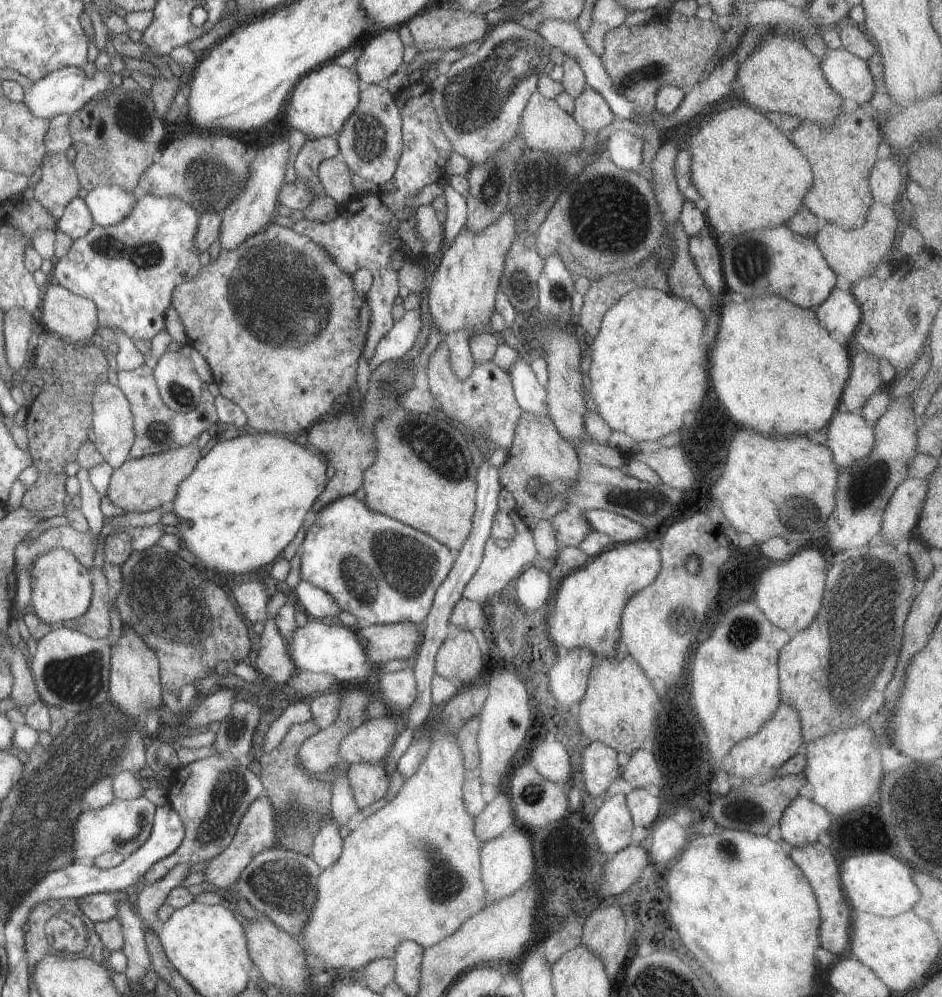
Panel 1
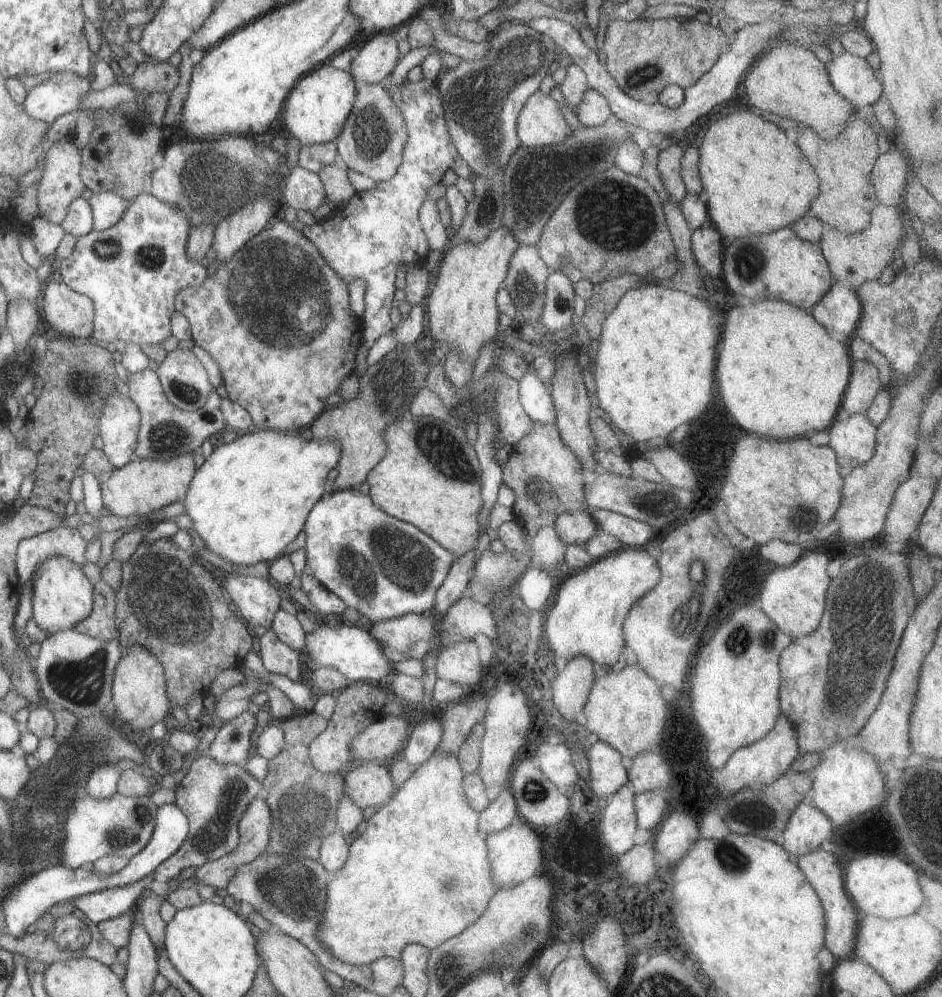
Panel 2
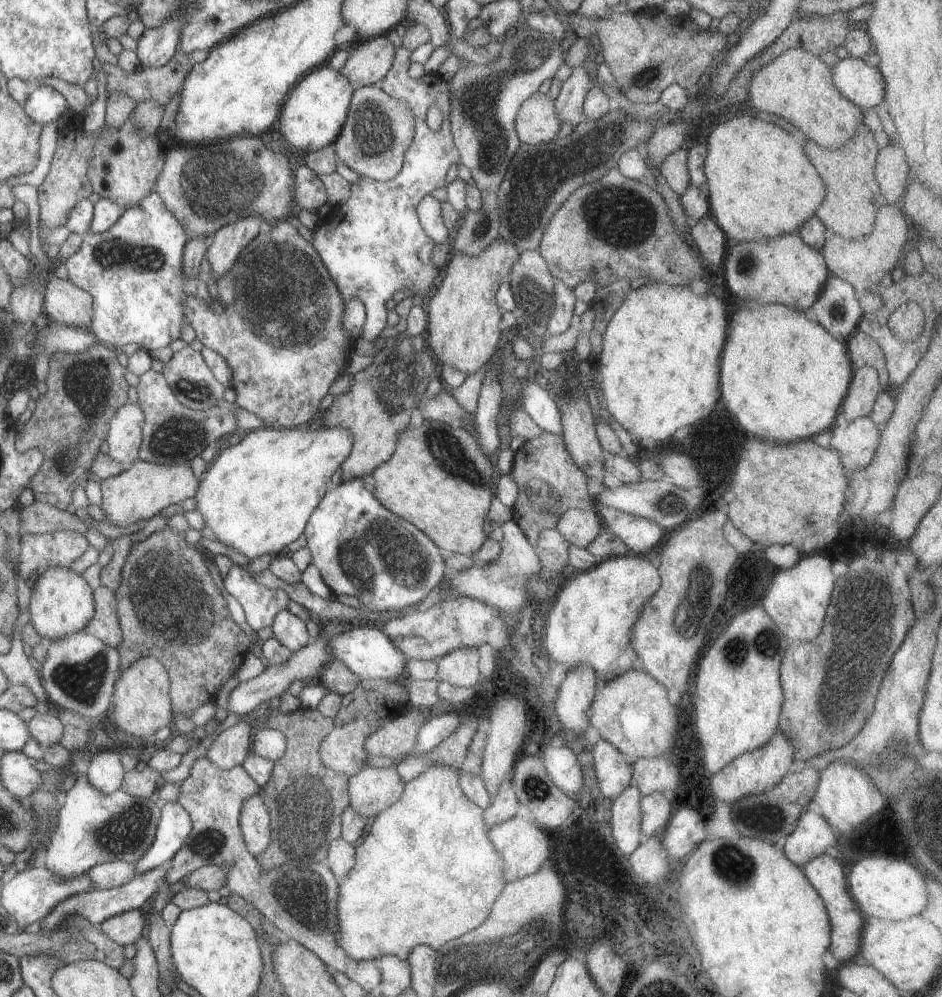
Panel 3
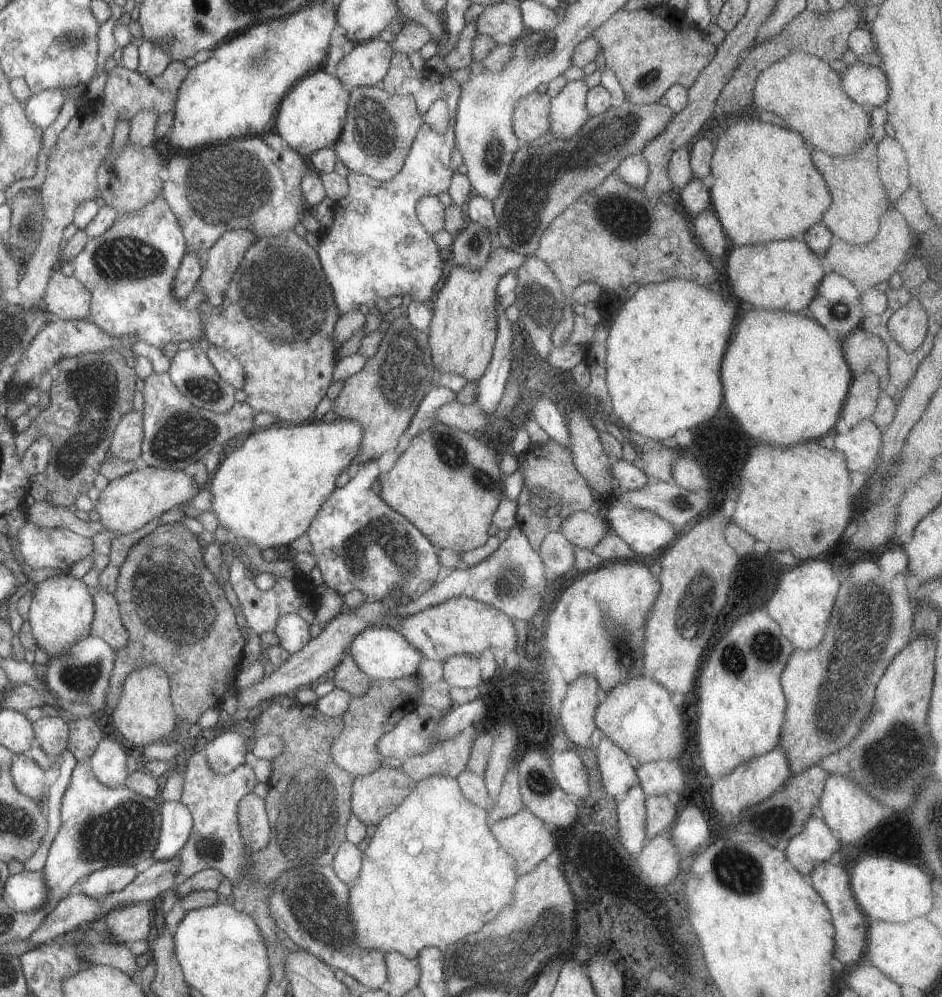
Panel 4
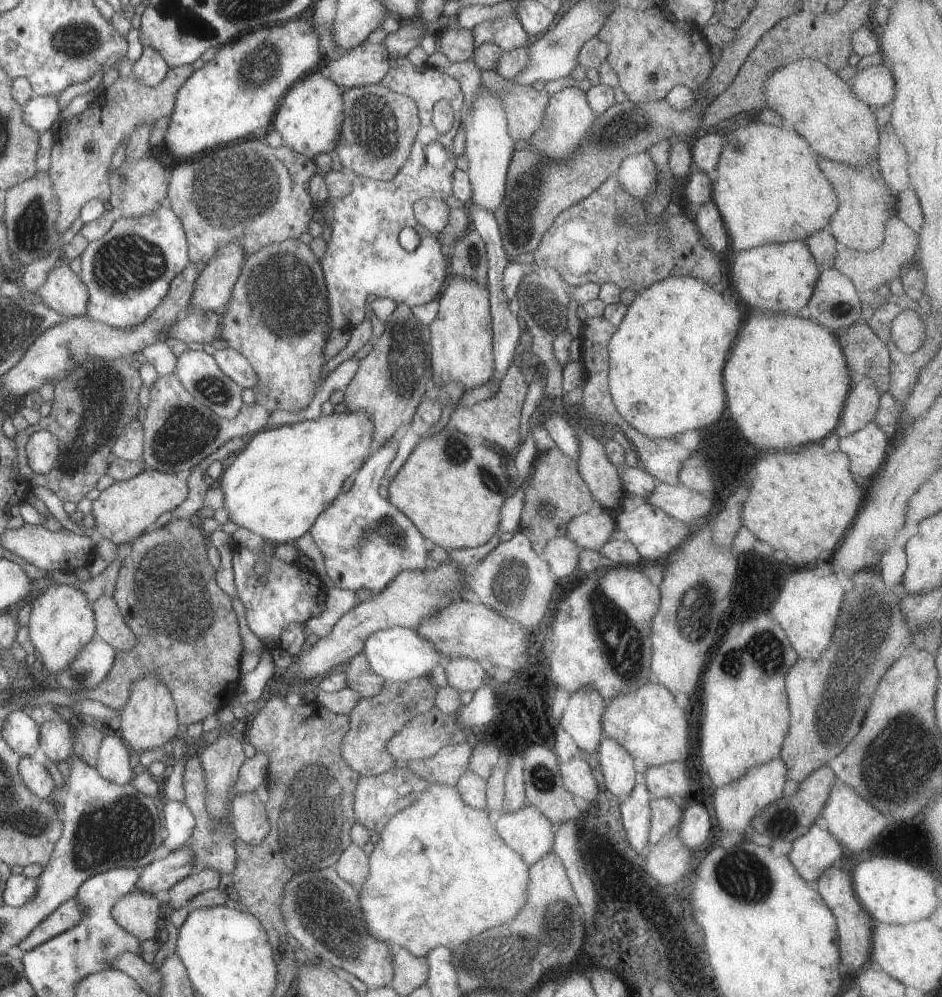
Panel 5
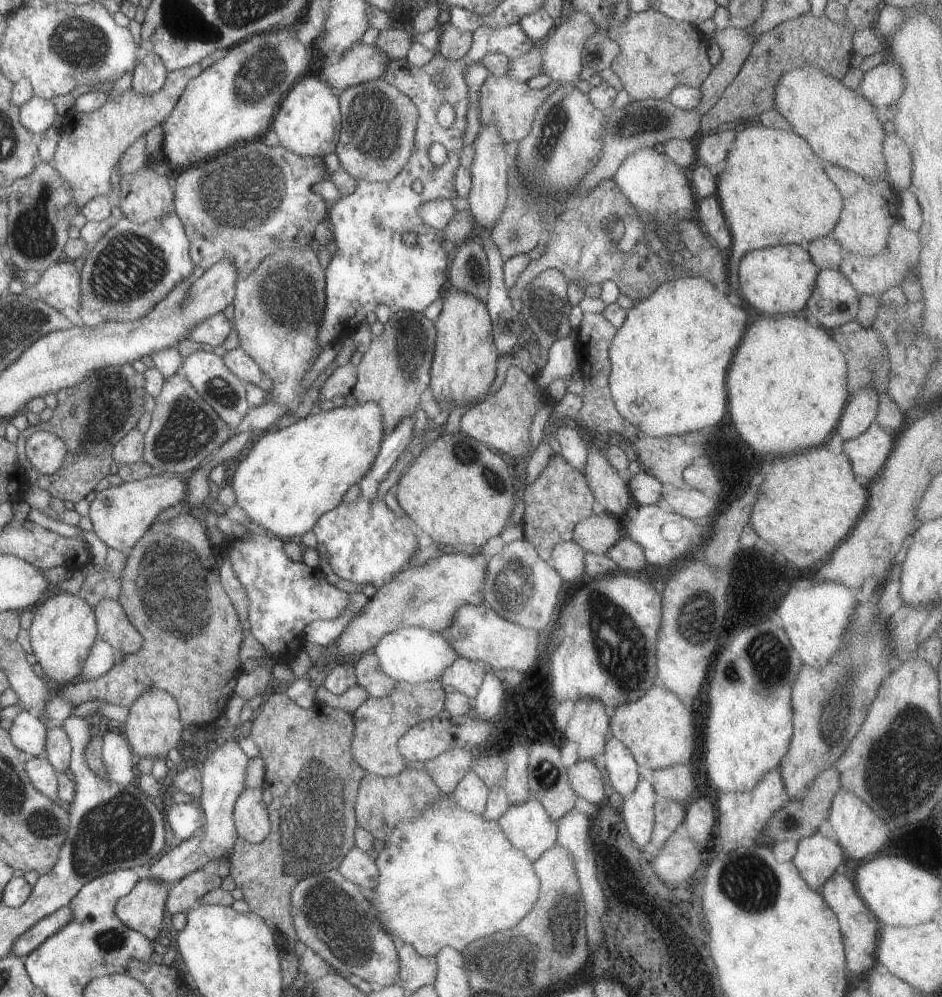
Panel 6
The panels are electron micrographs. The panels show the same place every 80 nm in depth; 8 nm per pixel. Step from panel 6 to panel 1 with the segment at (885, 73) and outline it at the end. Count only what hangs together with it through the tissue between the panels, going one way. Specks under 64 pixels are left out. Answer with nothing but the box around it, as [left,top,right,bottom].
[821,47,876,105]

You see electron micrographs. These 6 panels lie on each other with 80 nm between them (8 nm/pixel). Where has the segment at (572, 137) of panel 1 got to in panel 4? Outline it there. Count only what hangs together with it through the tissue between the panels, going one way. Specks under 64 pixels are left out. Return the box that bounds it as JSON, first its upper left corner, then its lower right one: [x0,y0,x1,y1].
[512,89,551,145]

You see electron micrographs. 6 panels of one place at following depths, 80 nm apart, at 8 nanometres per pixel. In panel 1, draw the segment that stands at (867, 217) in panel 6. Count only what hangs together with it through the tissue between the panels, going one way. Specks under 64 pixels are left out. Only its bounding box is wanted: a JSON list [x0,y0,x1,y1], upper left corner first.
[792,107,882,229]

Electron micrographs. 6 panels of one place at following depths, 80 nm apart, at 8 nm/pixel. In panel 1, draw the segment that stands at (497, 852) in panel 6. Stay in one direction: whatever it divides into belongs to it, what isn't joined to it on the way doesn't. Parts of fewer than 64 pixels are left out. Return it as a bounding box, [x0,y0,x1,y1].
[298,715,484,973]

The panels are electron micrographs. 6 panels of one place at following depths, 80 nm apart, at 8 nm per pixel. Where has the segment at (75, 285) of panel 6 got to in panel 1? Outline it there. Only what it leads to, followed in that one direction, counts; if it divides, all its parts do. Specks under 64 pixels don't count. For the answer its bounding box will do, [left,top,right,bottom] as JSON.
[40,285,98,343]

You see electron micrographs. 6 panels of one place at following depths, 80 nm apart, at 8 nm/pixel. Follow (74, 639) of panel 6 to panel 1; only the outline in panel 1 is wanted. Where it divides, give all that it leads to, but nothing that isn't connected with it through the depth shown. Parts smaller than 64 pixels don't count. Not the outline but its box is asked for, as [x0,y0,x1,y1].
[29,550,93,627]

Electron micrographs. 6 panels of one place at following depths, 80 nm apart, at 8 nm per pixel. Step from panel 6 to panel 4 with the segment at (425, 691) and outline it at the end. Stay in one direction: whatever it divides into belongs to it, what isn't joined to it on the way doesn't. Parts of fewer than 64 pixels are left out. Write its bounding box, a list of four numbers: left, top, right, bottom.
[331,678,422,777]

